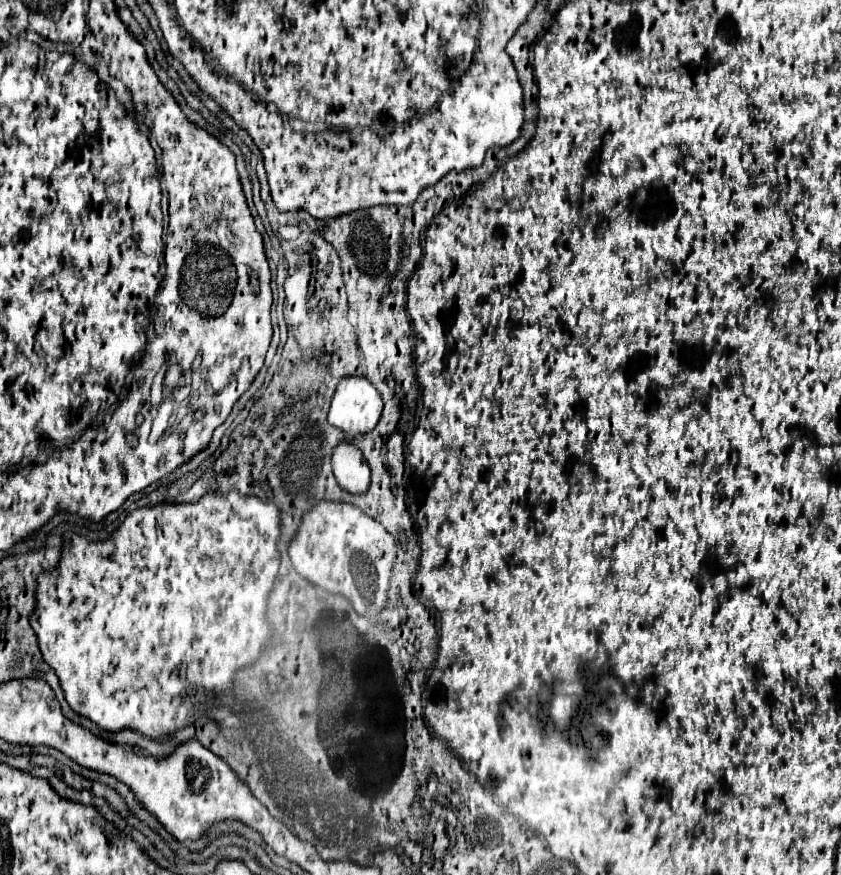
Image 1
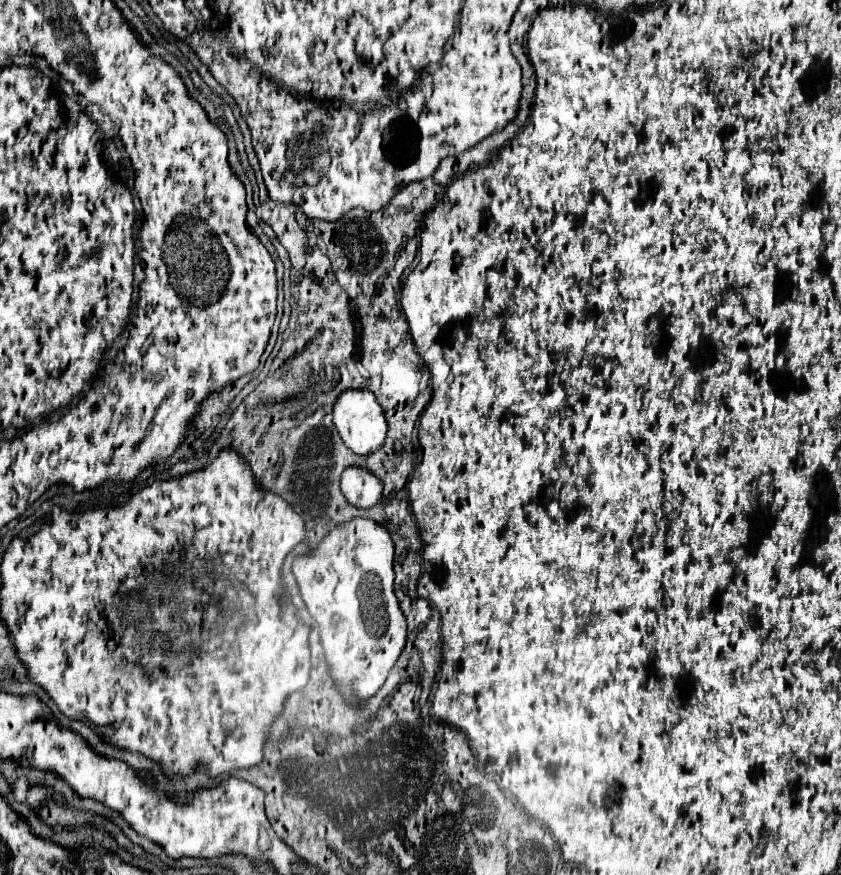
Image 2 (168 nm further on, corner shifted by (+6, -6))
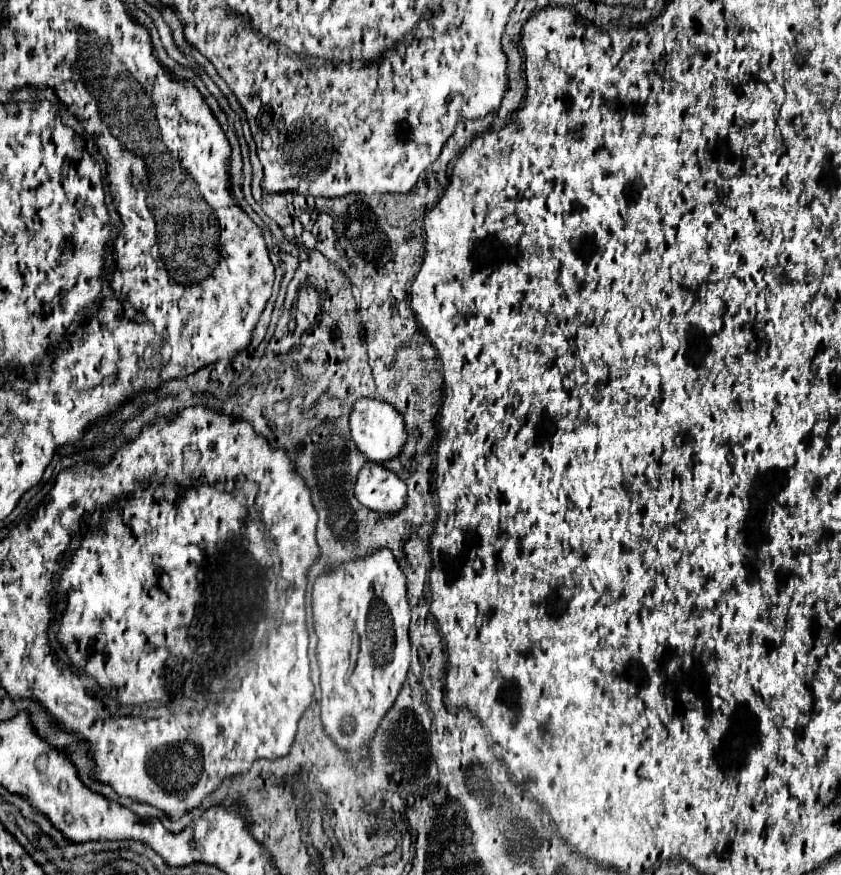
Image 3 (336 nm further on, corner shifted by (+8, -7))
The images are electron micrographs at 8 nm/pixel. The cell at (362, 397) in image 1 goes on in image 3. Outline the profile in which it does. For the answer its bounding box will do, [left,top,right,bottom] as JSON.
[350,397,406,463]

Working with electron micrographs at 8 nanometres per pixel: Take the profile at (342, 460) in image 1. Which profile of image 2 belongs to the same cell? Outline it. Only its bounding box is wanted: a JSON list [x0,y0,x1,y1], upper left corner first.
[342,468,382,508]

